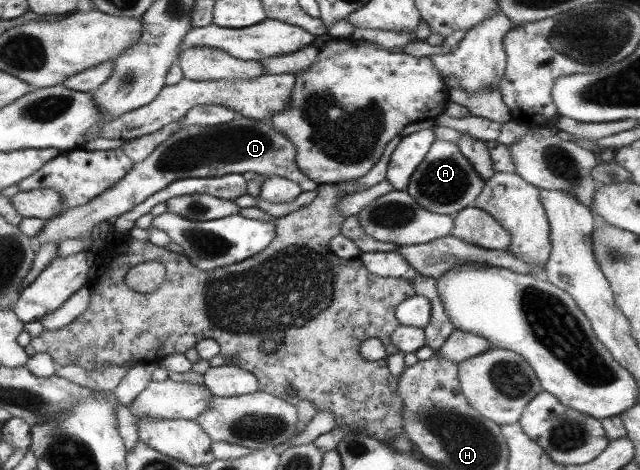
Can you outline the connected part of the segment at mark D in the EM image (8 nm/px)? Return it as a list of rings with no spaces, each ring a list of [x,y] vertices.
[[[234,113],[233,118],[226,123],[182,127],[158,144],[144,160],[132,165],[125,176],[108,190],[100,192],[86,204],[64,209],[60,214],[44,220],[40,232],[31,239],[31,246],[38,249],[42,243],[58,244],[58,241],[66,239],[91,240],[90,232],[95,224],[128,212],[154,192],[185,177],[209,178],[254,173],[259,176],[280,176],[296,182],[301,192],[316,190],[318,185],[298,170],[295,154],[296,148],[292,142],[270,124],[242,117],[240,113]]]

